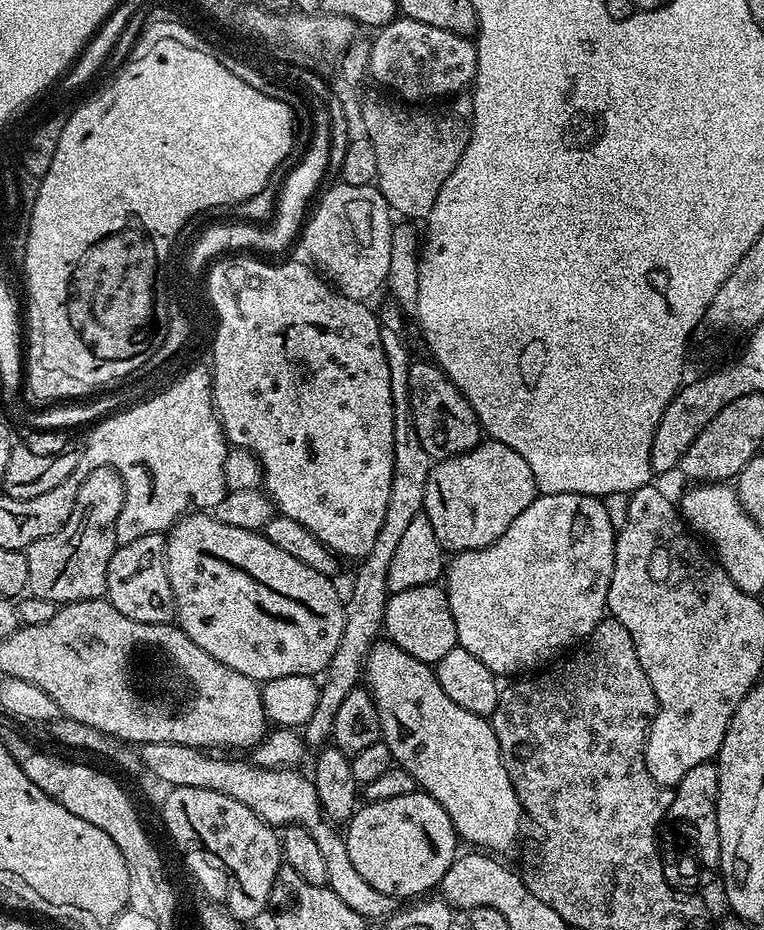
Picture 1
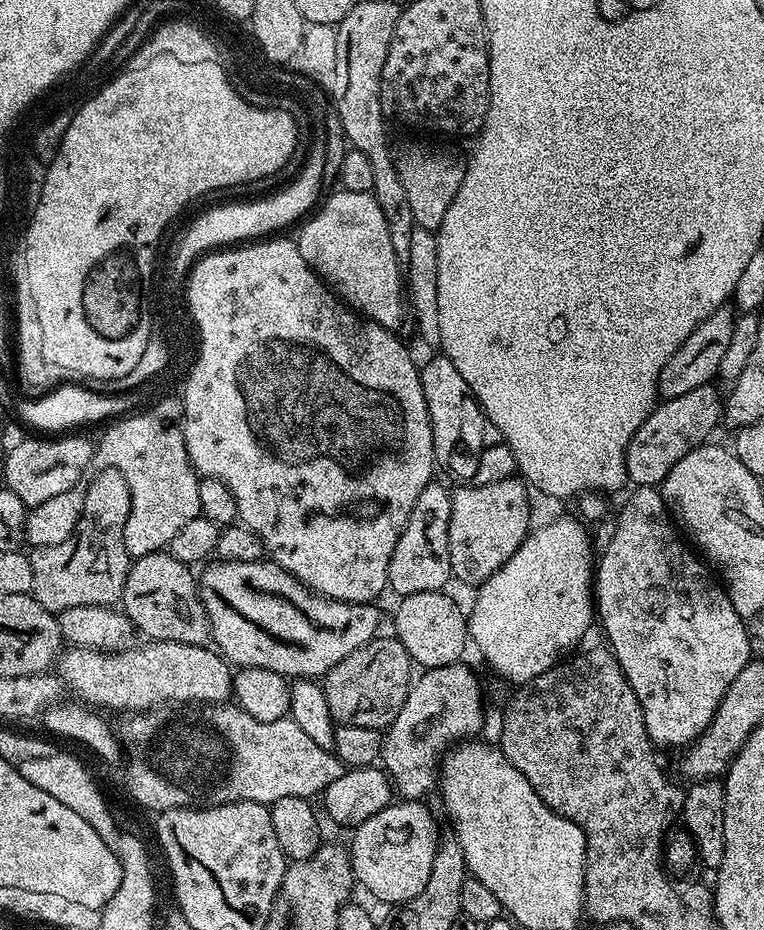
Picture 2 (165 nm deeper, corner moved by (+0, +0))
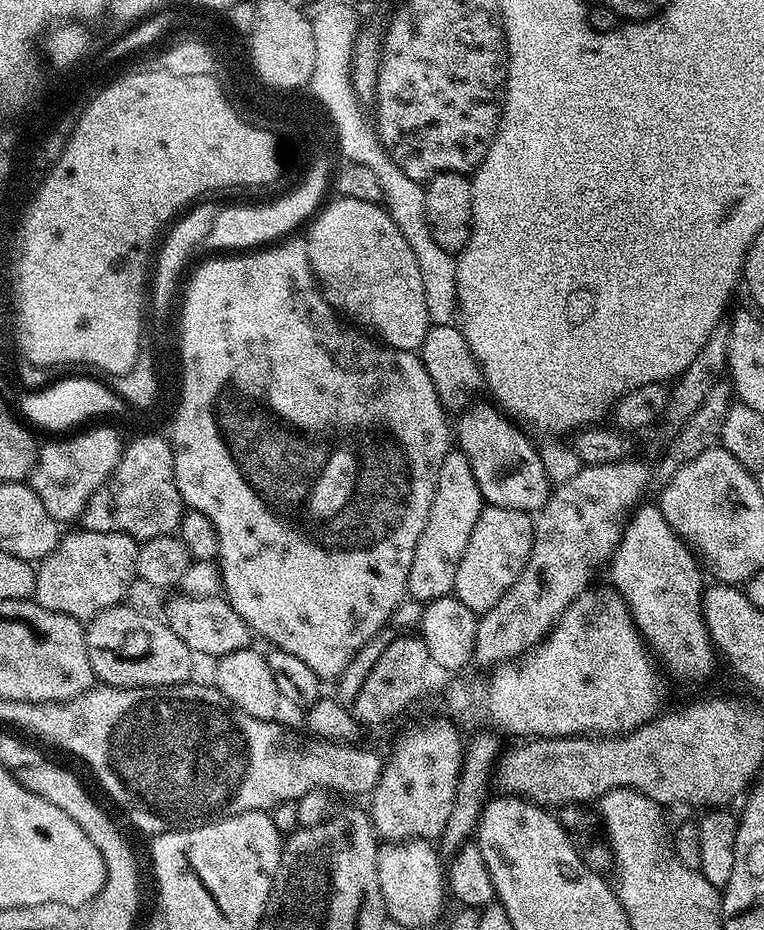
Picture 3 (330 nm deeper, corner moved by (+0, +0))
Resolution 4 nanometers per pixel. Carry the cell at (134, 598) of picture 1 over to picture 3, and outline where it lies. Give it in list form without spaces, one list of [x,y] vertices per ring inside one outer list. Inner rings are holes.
[[[176,594],[176,597],[165,606],[164,612],[162,611],[162,619],[170,626],[170,630],[174,630],[174,634],[178,634],[178,638],[182,638],[182,642],[186,642],[186,646],[197,657],[219,658],[226,654],[234,654],[249,647],[254,640],[254,633],[247,622],[228,605],[227,599],[220,596],[194,598]]]

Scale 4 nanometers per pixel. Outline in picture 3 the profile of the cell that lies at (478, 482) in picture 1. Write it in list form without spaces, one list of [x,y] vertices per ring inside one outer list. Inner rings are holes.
[[[487,505],[478,514],[470,542],[466,542],[466,554],[458,562],[458,574],[454,578],[453,593],[468,609],[477,614],[490,610],[498,598],[518,582],[518,574],[526,566],[532,549],[532,526],[534,520],[529,513],[516,508]]]

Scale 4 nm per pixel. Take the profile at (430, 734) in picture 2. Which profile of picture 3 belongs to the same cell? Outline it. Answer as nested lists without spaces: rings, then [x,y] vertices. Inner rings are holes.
[[[436,720],[433,724],[420,724],[393,746],[392,753],[387,753],[378,786],[370,794],[372,826],[381,841],[436,842],[446,830],[462,767],[461,729],[455,723],[447,723]]]

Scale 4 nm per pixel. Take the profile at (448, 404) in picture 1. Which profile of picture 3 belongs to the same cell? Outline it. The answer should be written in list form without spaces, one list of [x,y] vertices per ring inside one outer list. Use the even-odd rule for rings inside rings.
[[[473,403],[459,413],[454,424],[454,440],[458,443],[459,451],[466,454],[470,462],[470,470],[474,470],[474,482],[478,482],[478,490],[482,494],[485,505],[493,504],[503,508],[516,508],[529,514],[539,513],[550,495],[550,481],[546,474],[546,466],[540,457],[540,448],[528,441],[529,433],[521,430],[499,407],[491,403]]]

